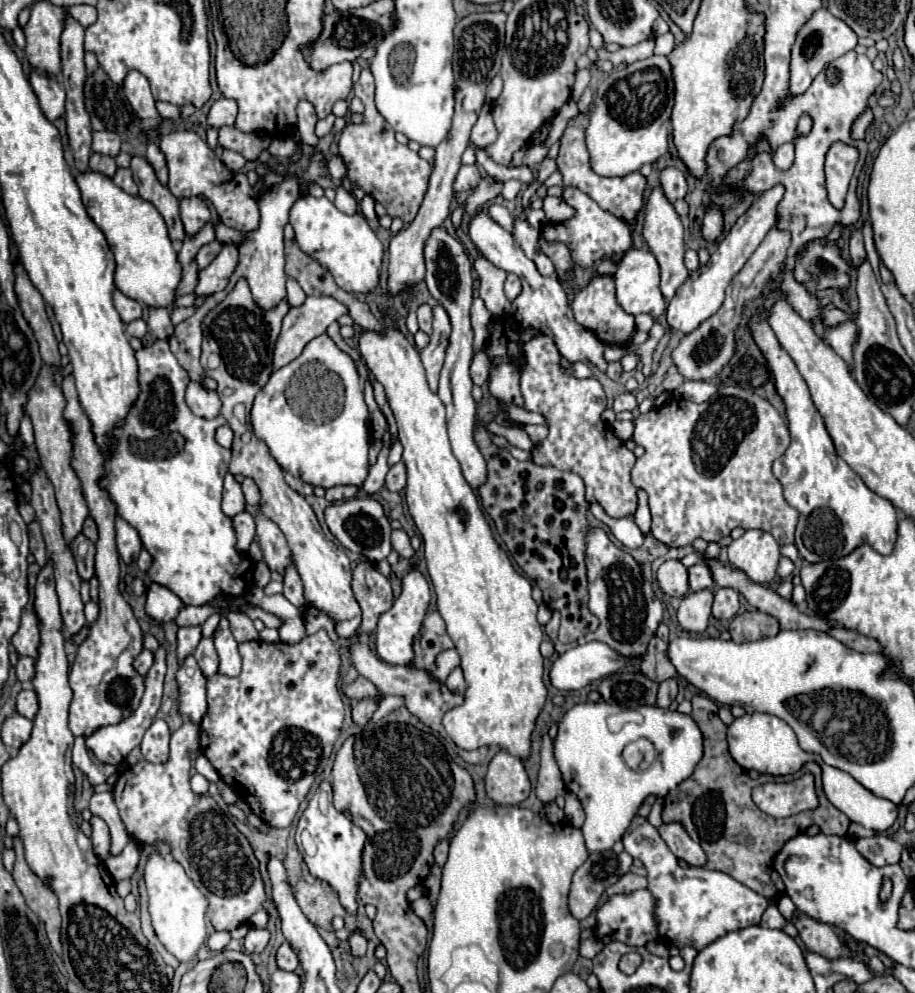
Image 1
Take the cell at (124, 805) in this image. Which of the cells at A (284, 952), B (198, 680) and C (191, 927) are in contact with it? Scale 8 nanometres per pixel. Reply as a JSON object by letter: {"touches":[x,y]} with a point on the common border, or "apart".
{"A":"apart","B":{"touches":[192,721]},"C":{"touches":[195,886]}}

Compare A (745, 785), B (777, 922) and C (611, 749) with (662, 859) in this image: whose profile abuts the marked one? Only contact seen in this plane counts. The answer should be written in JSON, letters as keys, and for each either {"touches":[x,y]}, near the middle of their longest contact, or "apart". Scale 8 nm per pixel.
{"A":{"touches":[739,882]},"B":{"touches":[765,910]},"C":{"touches":[628,826]}}

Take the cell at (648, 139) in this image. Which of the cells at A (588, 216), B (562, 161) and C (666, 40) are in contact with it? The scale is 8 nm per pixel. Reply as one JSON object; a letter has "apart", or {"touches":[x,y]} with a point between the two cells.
{"A":"apart","B":{"touches":[590,156]},"C":{"touches":[660,54]}}

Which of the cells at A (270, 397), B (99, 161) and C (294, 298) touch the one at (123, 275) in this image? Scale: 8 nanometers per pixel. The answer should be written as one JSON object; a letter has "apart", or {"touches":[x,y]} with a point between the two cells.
{"A":"apart","B":{"touches":[100,173]},"C":"apart"}

